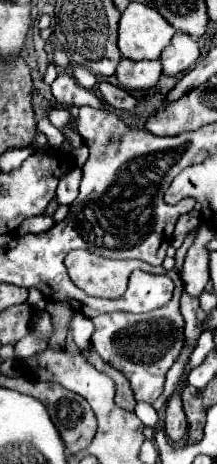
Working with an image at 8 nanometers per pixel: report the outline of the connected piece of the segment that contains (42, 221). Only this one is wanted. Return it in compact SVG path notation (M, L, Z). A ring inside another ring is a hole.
M33 216L33 218L27 218L27 224L23 224L19 228L19 234L39 234L39 232L45 232L49 230L51 226L55 224L55 220L51 216Z

